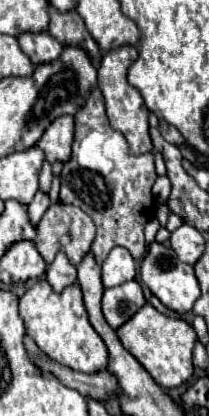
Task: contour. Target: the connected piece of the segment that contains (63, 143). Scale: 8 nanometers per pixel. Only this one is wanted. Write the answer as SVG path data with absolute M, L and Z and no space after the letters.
M69 115L57 117L57 121L53 121L49 125L49 129L43 133L37 147L43 149L49 163L55 163L55 161L67 163L71 157L73 133L75 133L73 117L69 117Z

